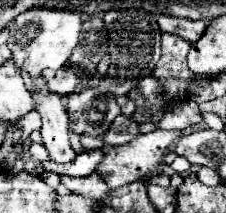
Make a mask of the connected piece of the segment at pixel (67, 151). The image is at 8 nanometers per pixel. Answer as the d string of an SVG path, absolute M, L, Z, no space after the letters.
M44 75L34 77L34 89L36 91L32 93L32 99L42 117L42 141L56 163L68 163L76 157L76 153L68 141L66 109L62 107L60 97L48 89Z

